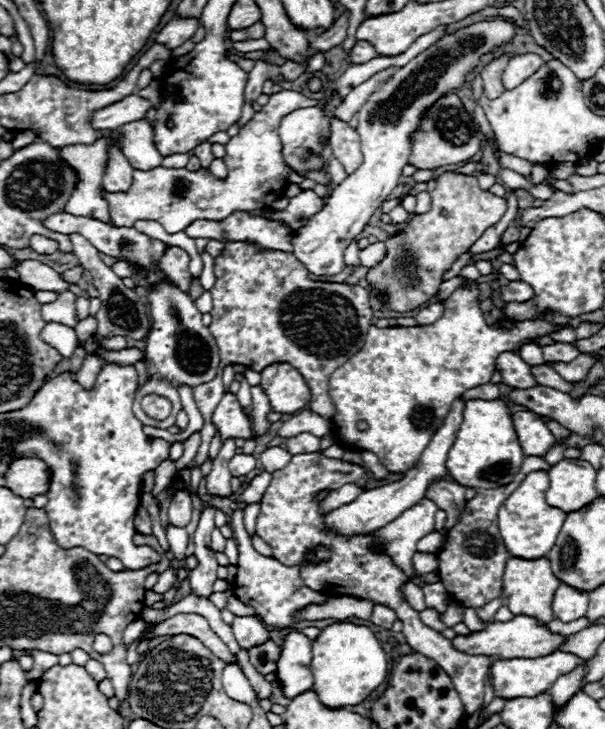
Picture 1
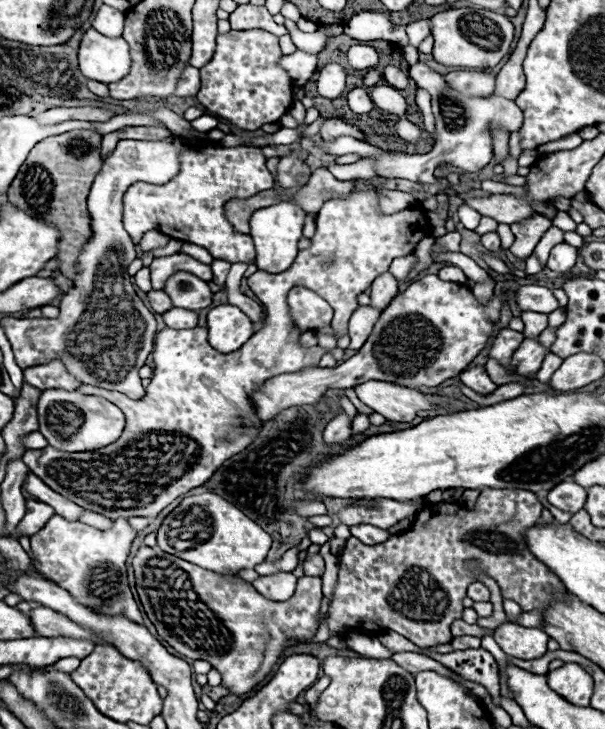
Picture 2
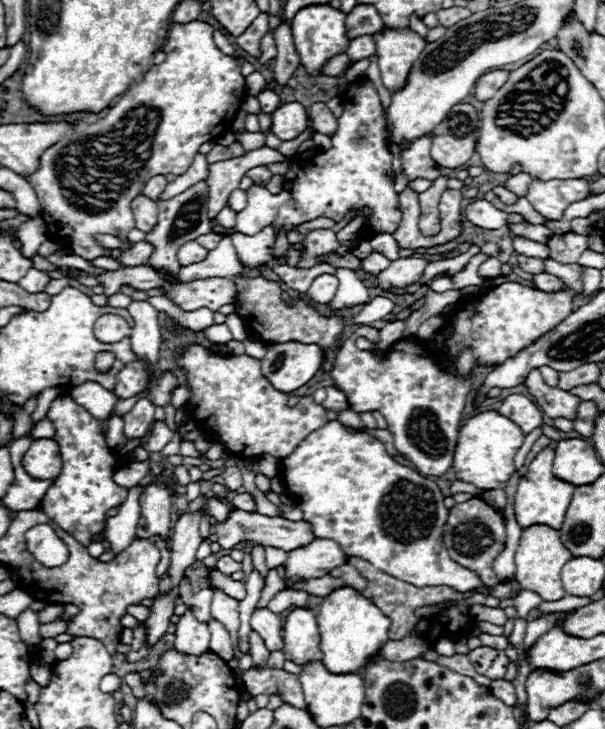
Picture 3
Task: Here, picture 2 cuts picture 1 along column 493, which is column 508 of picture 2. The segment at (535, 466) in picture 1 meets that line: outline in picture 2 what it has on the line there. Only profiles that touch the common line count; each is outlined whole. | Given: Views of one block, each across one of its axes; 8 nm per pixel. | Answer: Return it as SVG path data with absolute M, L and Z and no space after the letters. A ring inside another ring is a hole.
M484 488L478 496L476 506L464 508L456 502L438 502L428 504L416 514L416 522L408 534L390 536L386 542L368 546L362 544L358 538L348 538L342 554L338 556L338 586L334 590L334 602L330 608L330 634L342 636L350 628L360 630L394 630L404 638L412 640L422 648L430 648L436 644L448 644L452 634L448 626L454 620L462 618L462 600L466 598L466 588L476 580L476 576L466 568L470 560L476 560L478 568L486 572L492 580L498 582L502 598L514 600L522 606L524 612L530 610L546 610L556 592L566 592L560 578L548 570L534 554L528 550L524 532L532 528L542 514L542 506L538 496L530 490L508 490L508 488Z

